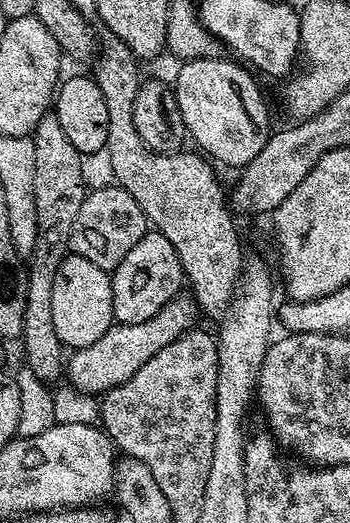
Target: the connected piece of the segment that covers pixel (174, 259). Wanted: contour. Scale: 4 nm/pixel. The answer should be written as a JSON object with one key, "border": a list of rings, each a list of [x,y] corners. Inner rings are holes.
{"border":[[[154,229],[148,230],[141,241],[137,241],[137,245],[133,245],[129,253],[125,253],[125,261],[121,261],[121,265],[117,265],[111,275],[114,322],[149,321],[169,300],[180,294],[184,283],[183,266],[169,237]]]}

